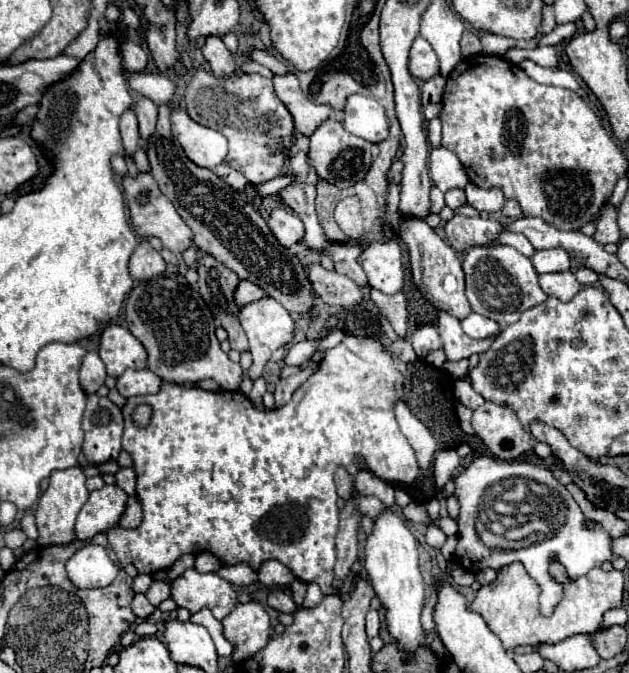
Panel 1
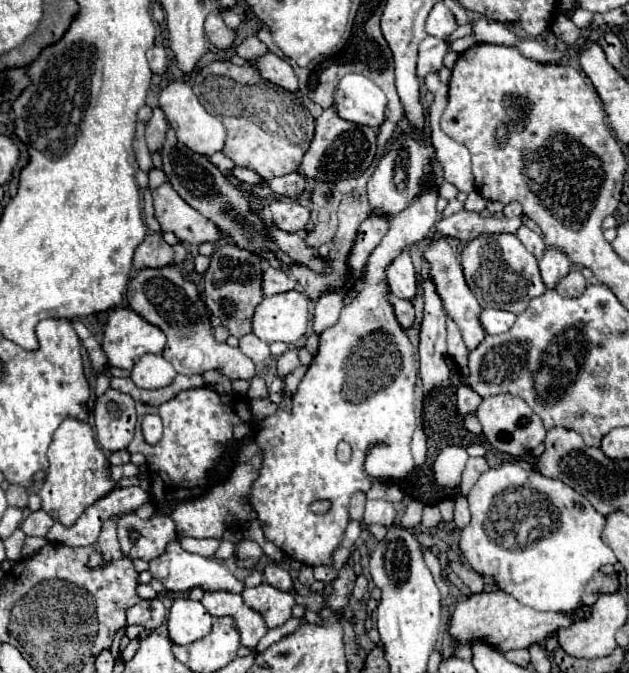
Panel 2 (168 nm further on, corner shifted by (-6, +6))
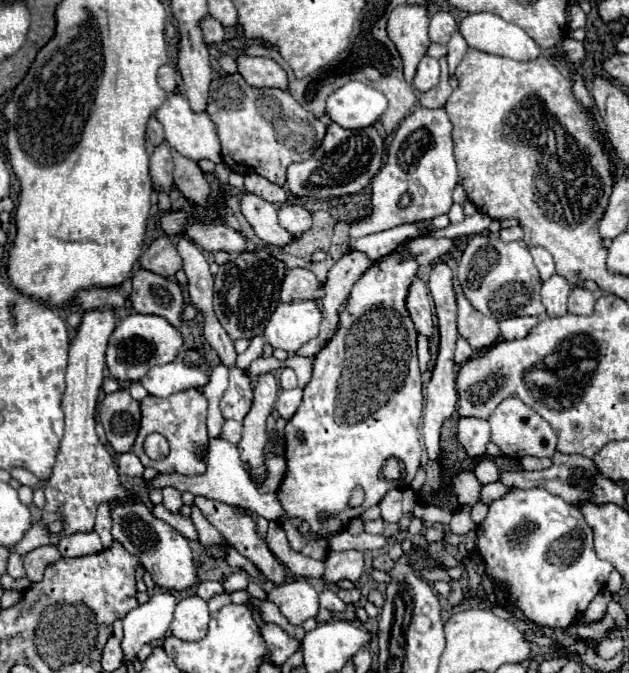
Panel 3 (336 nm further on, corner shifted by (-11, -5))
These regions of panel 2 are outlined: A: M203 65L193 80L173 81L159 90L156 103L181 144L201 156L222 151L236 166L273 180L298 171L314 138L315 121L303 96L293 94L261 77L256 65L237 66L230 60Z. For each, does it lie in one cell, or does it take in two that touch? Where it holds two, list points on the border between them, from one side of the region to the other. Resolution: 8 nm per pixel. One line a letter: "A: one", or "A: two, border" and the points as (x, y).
A: two, border (190, 81), (192, 92), (198, 101), (225, 128), (226, 136), (222, 150)

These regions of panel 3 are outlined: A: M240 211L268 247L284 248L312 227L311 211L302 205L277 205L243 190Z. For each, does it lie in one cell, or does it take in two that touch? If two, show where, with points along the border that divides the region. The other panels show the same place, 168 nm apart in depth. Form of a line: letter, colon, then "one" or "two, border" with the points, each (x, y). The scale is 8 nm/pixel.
A: two, border (279, 205), (276, 213), (278, 222), (293, 237)

